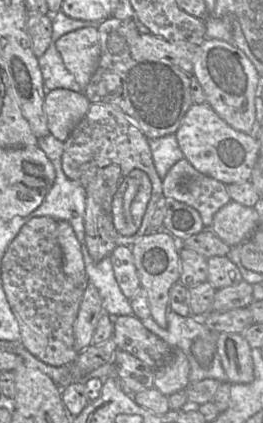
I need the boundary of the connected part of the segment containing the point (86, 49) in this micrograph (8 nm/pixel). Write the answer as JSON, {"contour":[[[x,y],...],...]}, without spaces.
{"contour":[[[86,27],[69,32],[56,42],[67,70],[83,89],[95,73],[100,58],[100,40],[95,27]]]}

